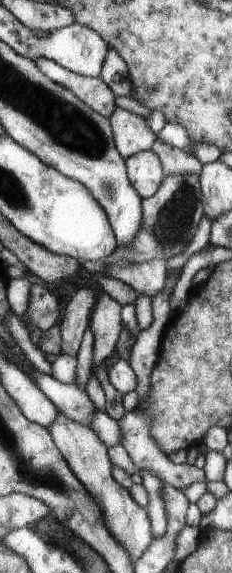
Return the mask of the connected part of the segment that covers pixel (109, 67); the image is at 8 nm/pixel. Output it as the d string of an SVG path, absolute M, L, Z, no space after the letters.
M108 50L101 70L101 77L113 89L116 96L134 98L132 96L132 92L134 92L133 80L130 80L128 65L122 60L122 57L116 50Z

